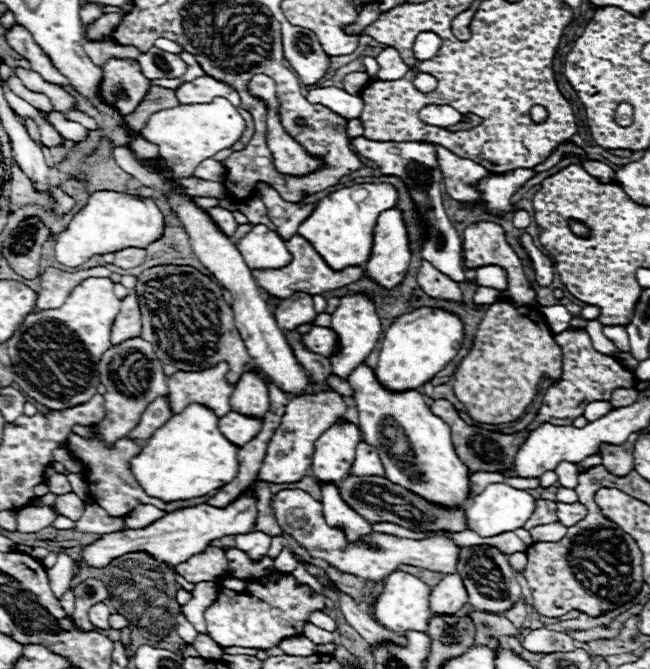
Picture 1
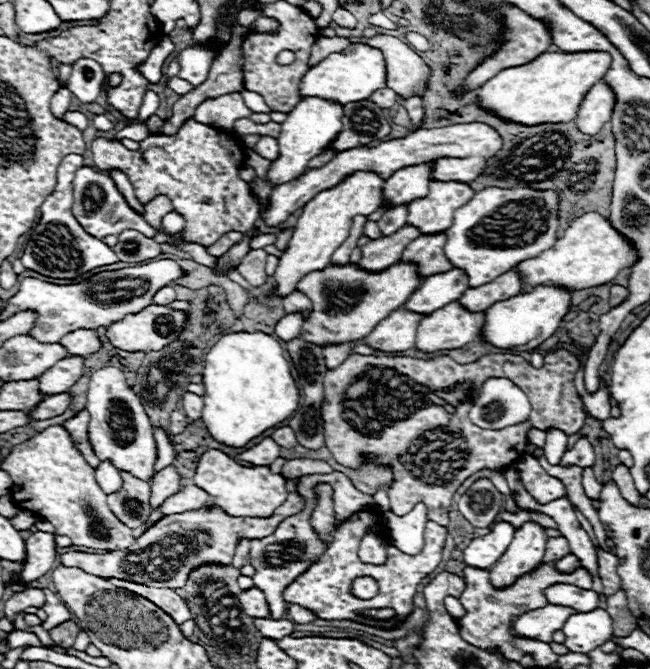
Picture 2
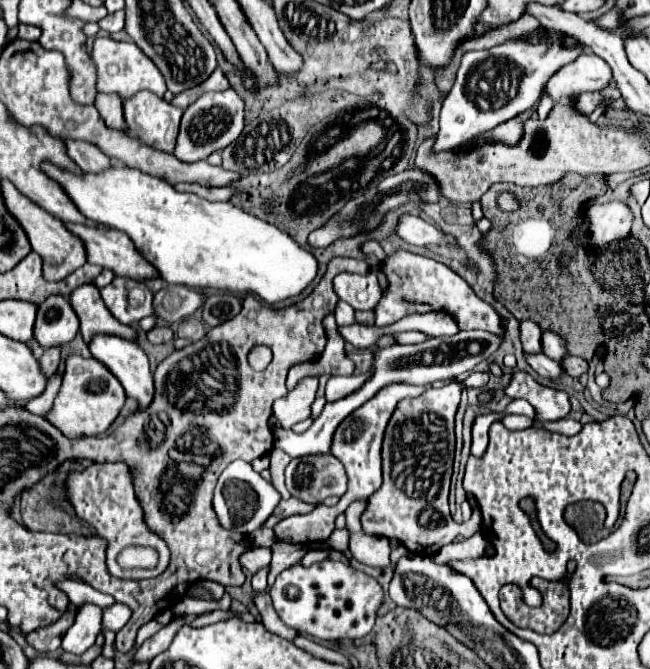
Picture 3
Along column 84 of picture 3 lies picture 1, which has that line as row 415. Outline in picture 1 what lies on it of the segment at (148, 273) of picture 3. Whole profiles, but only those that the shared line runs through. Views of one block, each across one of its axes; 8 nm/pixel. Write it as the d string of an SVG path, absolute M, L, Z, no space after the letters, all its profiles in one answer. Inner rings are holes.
M228 412L220 418L218 428L230 442L234 442L236 446L244 446L246 442L250 442L250 438L254 438L254 434L258 434L258 430L262 430L262 420L238 412Z

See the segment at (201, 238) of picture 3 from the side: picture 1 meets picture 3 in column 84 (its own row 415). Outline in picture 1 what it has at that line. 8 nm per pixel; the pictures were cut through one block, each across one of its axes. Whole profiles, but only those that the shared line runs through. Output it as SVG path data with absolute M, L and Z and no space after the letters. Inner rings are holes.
M190 404L146 440L140 454L132 458L130 470L148 496L164 502L198 498L226 486L236 478L240 470L238 446L220 432L218 420L220 418L210 408Z

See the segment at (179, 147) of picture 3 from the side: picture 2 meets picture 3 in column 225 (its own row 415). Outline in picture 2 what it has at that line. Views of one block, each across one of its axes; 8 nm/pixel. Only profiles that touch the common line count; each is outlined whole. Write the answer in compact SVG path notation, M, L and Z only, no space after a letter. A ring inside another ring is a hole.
M104 366L92 372L88 384L88 410L92 416L88 426L88 438L96 456L100 460L112 460L118 470L130 472L136 478L150 482L156 474L156 440L140 396L126 384L126 376L122 370L114 366Z

